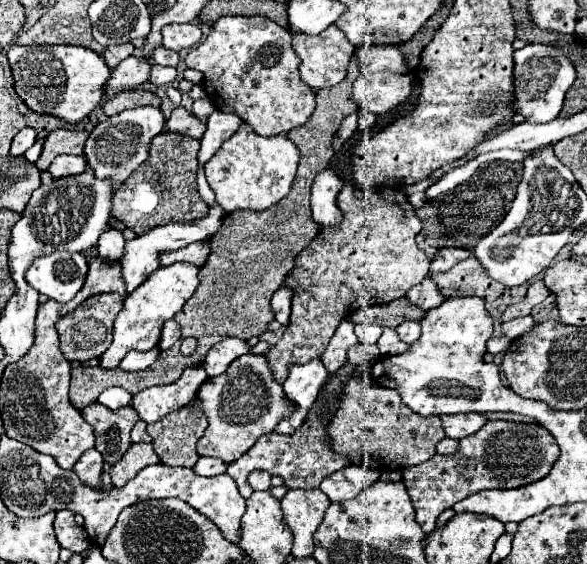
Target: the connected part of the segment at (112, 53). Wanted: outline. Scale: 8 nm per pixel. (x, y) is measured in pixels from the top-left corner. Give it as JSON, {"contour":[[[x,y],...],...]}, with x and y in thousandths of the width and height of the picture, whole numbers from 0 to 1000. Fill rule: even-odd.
{"contour":[[[215,76],[215,80],[187,80],[177,90],[177,108],[187,122],[194,122],[204,108],[211,108],[215,101],[221,101],[228,94],[228,80]]]}

